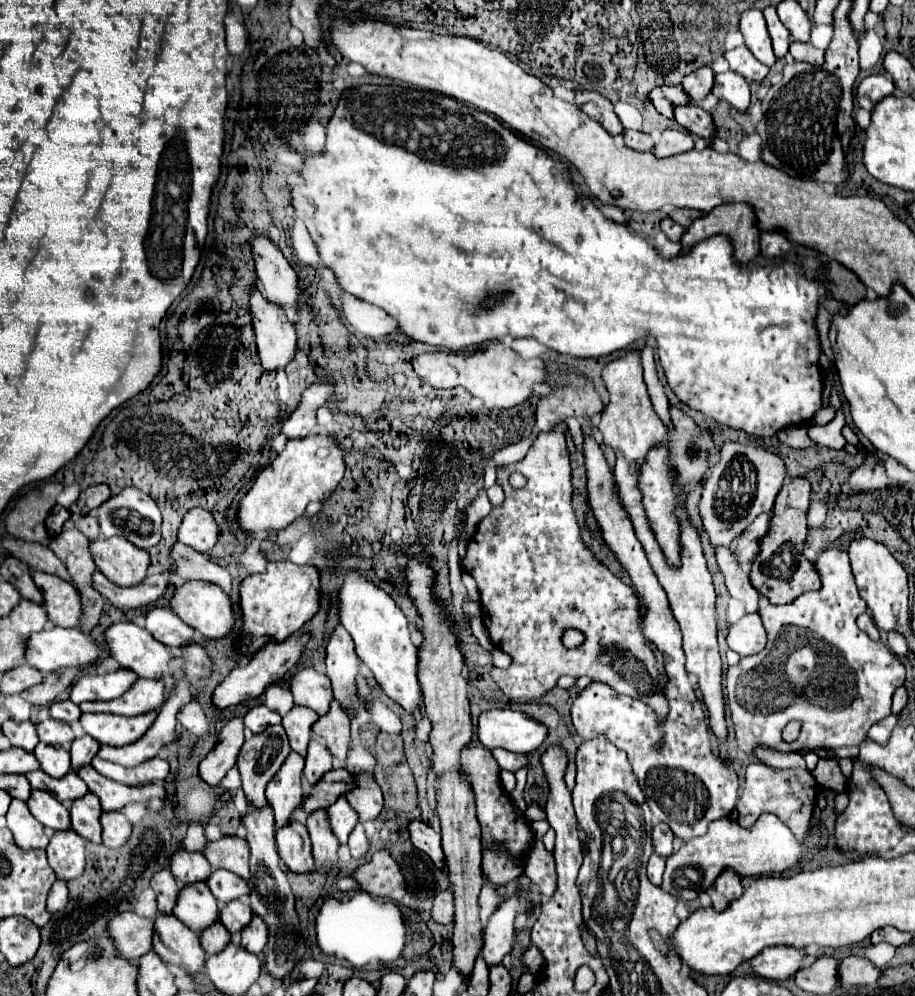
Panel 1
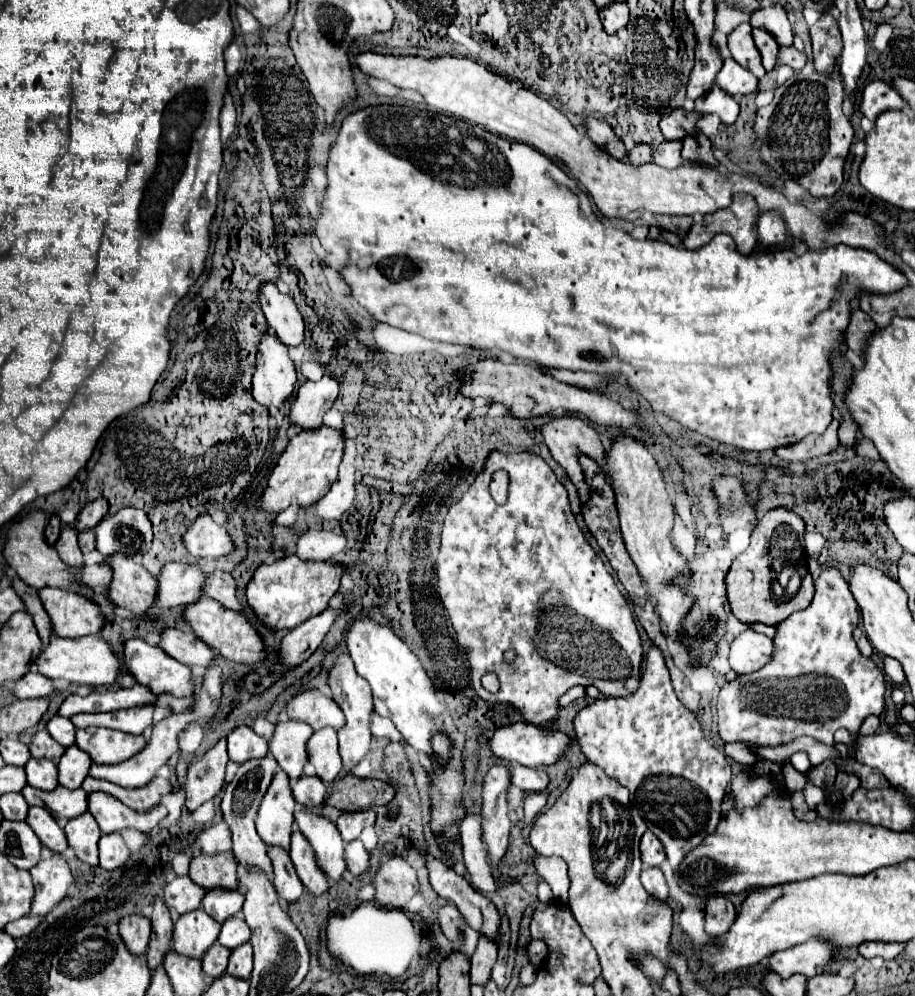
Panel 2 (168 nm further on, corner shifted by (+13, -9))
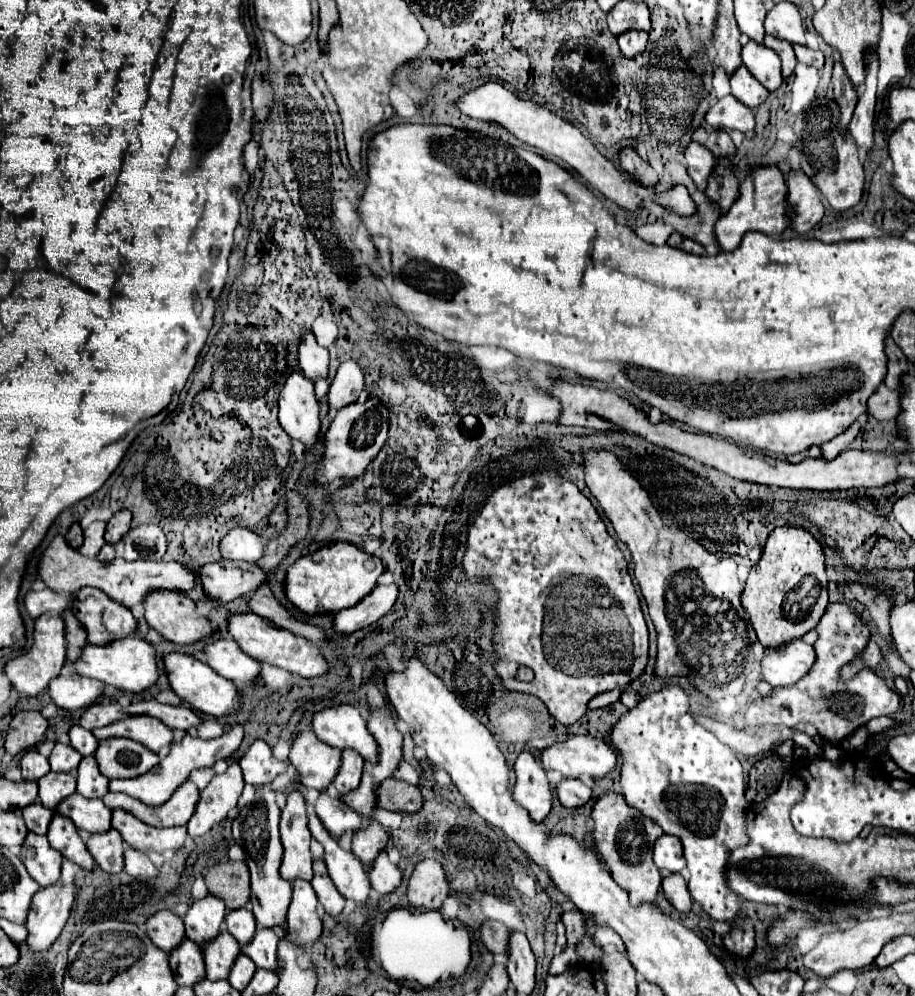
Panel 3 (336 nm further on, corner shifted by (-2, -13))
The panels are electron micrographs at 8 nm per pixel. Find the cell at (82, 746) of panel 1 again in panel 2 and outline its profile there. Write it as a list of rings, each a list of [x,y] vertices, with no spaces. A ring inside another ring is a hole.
[[[76,745],[68,747],[58,763],[58,781],[66,789],[78,789],[88,775],[88,769],[92,765],[92,759],[88,759],[88,753],[80,751]]]

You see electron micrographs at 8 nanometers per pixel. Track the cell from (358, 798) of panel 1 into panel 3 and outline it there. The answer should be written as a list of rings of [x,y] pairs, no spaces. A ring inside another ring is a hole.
[[[371,821],[369,825],[363,827],[363,831],[361,829],[355,831],[351,851],[363,863],[365,871],[371,871],[375,857],[385,849],[387,841],[389,841],[389,835],[381,829],[377,821]]]

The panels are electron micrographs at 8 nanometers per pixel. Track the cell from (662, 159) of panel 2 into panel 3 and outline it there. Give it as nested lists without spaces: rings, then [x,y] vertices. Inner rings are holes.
[[[691,143],[685,151],[685,161],[687,161],[687,171],[689,171],[691,179],[695,181],[697,189],[705,192],[707,180],[711,177],[711,171],[715,169],[715,155],[711,155],[711,151],[707,151],[707,147],[703,147],[699,143]]]

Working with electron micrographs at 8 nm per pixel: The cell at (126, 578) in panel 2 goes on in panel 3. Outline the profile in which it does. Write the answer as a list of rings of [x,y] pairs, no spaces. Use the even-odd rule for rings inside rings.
[[[153,591],[147,595],[143,607],[149,627],[173,643],[189,645],[213,633],[211,621],[199,615],[197,605],[181,593]]]

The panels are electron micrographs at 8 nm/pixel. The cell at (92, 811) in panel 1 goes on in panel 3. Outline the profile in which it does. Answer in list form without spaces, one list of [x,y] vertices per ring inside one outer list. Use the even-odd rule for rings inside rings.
[[[111,829],[101,835],[91,835],[87,841],[87,849],[97,861],[97,865],[107,873],[123,871],[123,839],[119,831]]]

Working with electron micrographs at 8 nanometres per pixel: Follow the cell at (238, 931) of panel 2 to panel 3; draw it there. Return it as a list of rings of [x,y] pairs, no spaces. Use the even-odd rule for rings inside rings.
[[[259,929],[251,943],[243,945],[241,951],[255,961],[259,969],[267,969],[277,973],[277,943],[281,939],[281,931],[275,929]]]

